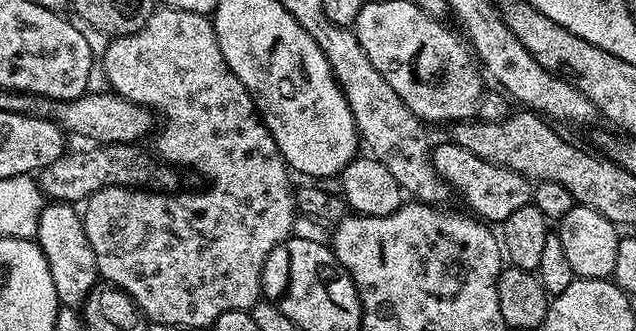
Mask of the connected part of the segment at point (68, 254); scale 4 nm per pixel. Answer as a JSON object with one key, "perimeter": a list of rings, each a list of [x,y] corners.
{"perimeter":[[[70,203],[43,204],[36,240],[44,251],[44,259],[48,259],[48,271],[52,271],[59,306],[68,309],[85,306],[87,295],[96,288],[100,278],[96,255],[92,251],[92,243],[88,243],[81,212]]]}

